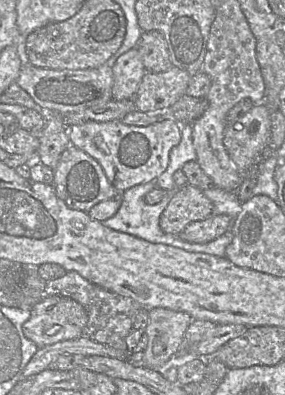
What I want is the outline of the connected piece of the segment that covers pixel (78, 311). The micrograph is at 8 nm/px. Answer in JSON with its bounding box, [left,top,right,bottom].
[22,296,88,348]

